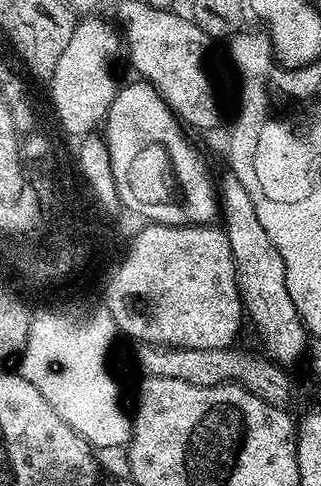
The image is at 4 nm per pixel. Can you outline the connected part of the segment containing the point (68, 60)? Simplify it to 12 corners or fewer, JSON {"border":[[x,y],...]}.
{"border":[[77,22],[50,80],[68,135],[91,135],[118,90],[122,35]]}

